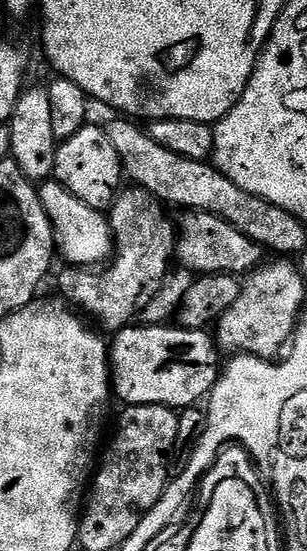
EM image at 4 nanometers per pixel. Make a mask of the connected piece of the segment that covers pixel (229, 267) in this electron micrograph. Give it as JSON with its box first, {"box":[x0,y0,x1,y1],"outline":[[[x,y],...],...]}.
{"box":[175,211,265,277],"outline":[[[208,211],[182,212],[183,220],[177,223],[177,238],[175,240],[175,259],[187,271],[195,271],[200,275],[234,275],[246,277],[260,266],[265,259],[264,248],[245,237],[236,227],[229,225],[220,215]]]}

